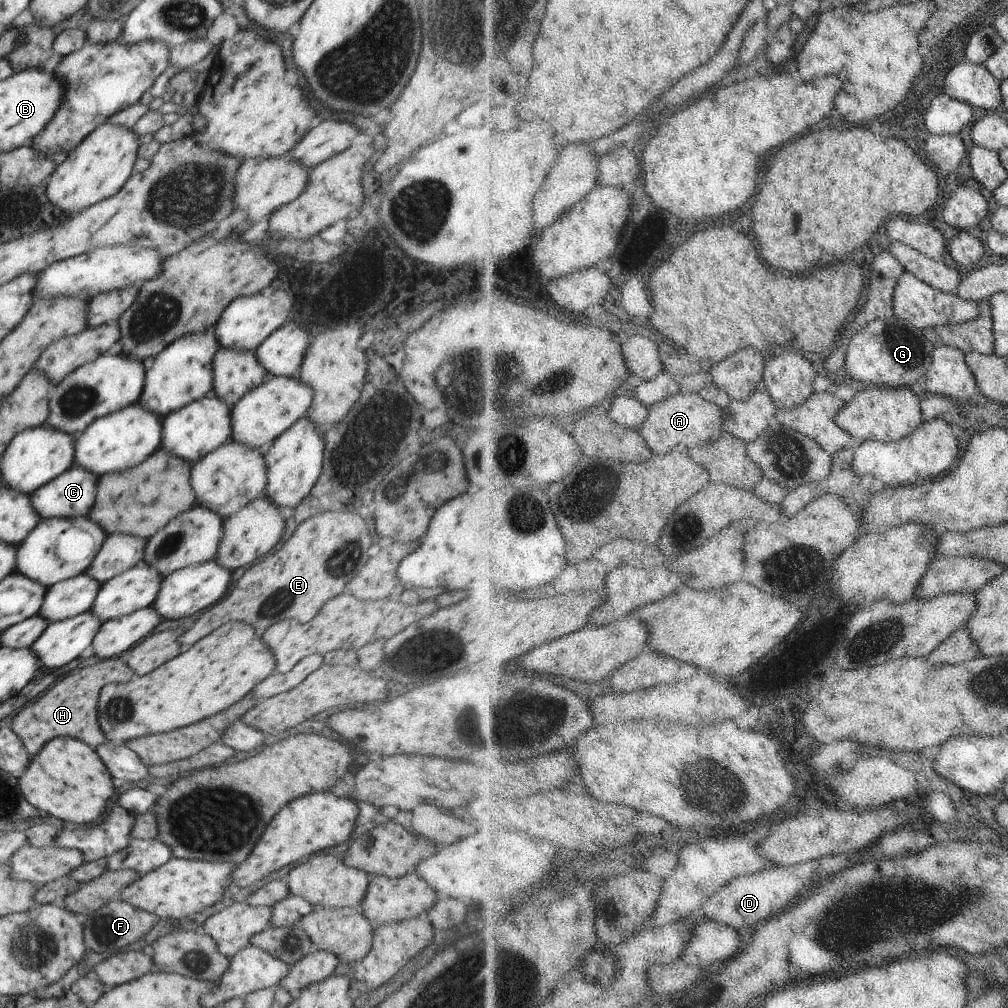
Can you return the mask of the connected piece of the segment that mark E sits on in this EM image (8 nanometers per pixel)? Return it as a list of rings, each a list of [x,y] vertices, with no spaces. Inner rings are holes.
[[[328,511],[308,517],[296,527],[288,541],[268,558],[248,569],[224,598],[206,609],[192,629],[179,638],[185,648],[196,644],[228,621],[252,624],[258,632],[278,620],[294,618],[308,622],[334,596],[344,592],[346,584],[366,564],[370,550],[370,534],[366,522],[352,512]]]

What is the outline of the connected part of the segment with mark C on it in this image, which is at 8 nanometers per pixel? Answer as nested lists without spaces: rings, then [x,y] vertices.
[[[73,465],[37,488],[31,499],[42,519],[86,517],[96,500],[96,476],[84,467]]]

